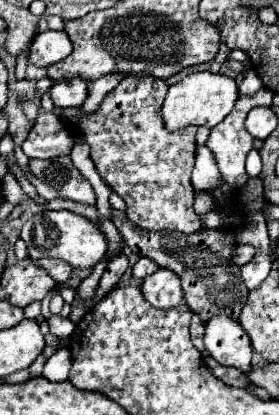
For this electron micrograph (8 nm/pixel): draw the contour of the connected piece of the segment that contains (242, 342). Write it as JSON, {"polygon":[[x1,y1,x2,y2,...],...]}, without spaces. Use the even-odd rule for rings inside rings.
{"polygon":[[214,315,206,323,204,345,206,351,220,365,230,365,240,371,250,369,250,359,252,359,250,337,246,337,242,325,230,319,228,315]]}

